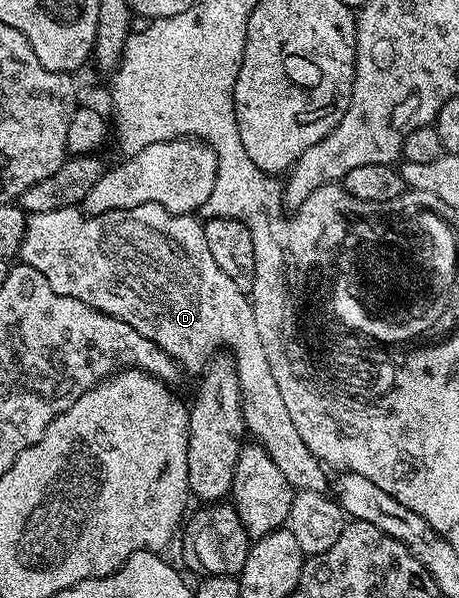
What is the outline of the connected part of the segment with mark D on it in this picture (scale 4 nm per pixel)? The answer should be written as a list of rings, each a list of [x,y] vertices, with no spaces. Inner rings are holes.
[[[154,202],[143,204],[139,208],[131,208],[130,210],[112,210],[103,216],[86,216],[80,209],[72,206],[63,208],[59,212],[30,214],[25,220],[25,235],[21,241],[19,258],[24,265],[35,268],[35,272],[43,275],[47,280],[47,284],[56,294],[78,298],[80,302],[95,308],[99,312],[110,314],[127,324],[131,324],[131,328],[135,328],[135,332],[139,332],[144,338],[151,340],[159,348],[163,348],[163,352],[167,352],[167,356],[171,356],[182,371],[190,370],[194,376],[200,375],[204,371],[205,363],[214,354],[224,350],[228,351],[234,364],[237,365],[237,379],[241,389],[241,411],[243,412],[246,431],[250,435],[254,434],[257,437],[254,438],[256,445],[263,447],[273,457],[279,472],[283,472],[283,476],[287,476],[287,480],[292,484],[294,491],[324,491],[327,486],[327,478],[325,482],[326,467],[313,455],[311,448],[307,448],[307,444],[303,444],[303,436],[299,436],[299,431],[295,429],[295,424],[291,424],[291,412],[287,412],[287,404],[283,404],[283,395],[279,392],[279,384],[275,384],[275,376],[271,376],[271,364],[267,364],[267,352],[263,352],[262,342],[260,342],[258,337],[258,329],[255,328],[254,313],[252,312],[250,299],[247,297],[246,291],[235,288],[235,283],[219,269],[219,264],[215,264],[215,260],[211,256],[211,248],[207,248],[205,227],[200,221],[197,223],[195,219],[196,217],[193,214],[172,214],[167,212],[167,208],[163,208]]]

